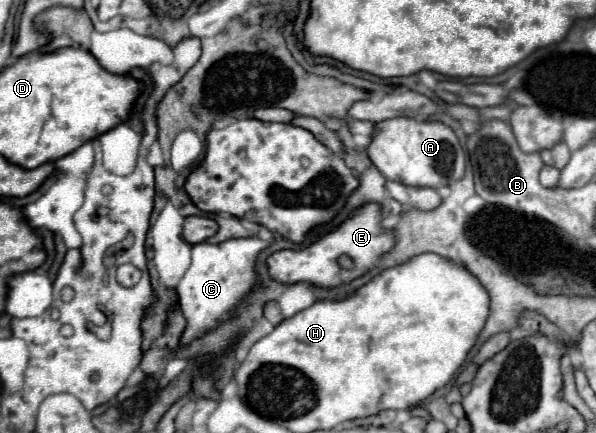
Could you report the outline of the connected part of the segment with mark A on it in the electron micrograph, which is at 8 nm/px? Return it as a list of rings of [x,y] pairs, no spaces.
[[[390,118],[374,126],[372,142],[368,146],[372,164],[388,178],[408,186],[444,186],[464,176],[464,150],[452,132],[442,122],[418,122],[414,118]]]

